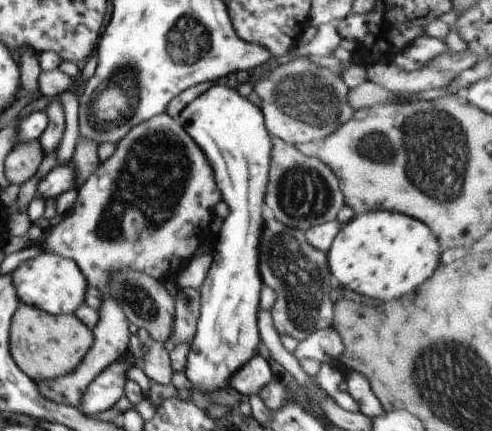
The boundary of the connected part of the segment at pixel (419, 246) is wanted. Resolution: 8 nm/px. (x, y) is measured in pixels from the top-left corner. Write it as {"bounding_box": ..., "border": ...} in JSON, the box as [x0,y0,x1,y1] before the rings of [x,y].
{"bounding_box":[326,211,441,302],"border":[[[391,211],[355,215],[337,233],[326,252],[330,273],[356,297],[371,296],[387,302],[413,292],[439,266],[441,250],[437,237],[420,220]]]}

